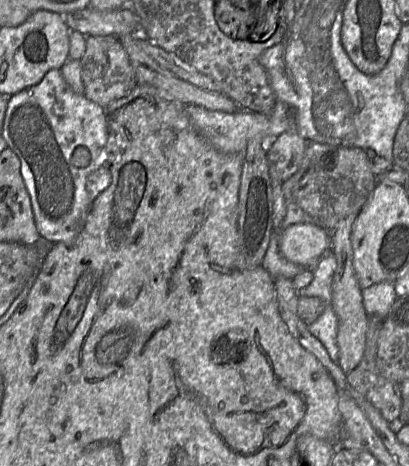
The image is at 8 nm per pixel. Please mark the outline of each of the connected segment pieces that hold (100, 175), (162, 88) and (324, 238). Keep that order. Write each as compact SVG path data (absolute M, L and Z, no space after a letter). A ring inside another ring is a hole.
M51 69L38 84L9 97L2 135L7 147L20 160L21 174L30 195L34 219L41 238L50 244L75 239L86 224L93 201L110 185L112 179L110 165L107 164L104 155L109 137L105 109L84 94L75 93L64 80L61 69ZM78 146L86 147L91 154L90 163L86 167L78 167L73 163L73 153Z
M127 34L116 37L118 37L121 45L128 55L130 64L135 72L138 83L150 85L168 100L177 101L184 105L193 104L209 110L223 111L227 113L234 113L240 109L240 107L233 100L231 100L223 93L208 91L196 87L180 79L169 70L161 67L155 60L149 57L141 49L136 34Z
M314 222L293 224L280 234L280 251L285 259L313 269L331 250L331 233Z

